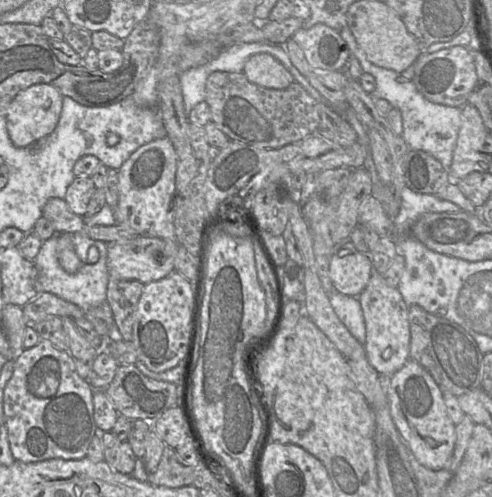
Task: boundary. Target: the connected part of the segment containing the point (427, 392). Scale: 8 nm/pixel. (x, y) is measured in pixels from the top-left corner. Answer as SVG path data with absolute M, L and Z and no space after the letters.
M410 358L391 376L387 394L391 417L416 459L431 470L449 468L456 442L456 425L447 413L444 394L433 377Z

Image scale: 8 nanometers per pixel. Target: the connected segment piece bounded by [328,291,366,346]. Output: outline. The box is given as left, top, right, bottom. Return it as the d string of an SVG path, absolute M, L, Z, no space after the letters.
M337 291L328 294L331 306L340 321L356 340L364 346L366 342L366 327L358 298L343 295Z

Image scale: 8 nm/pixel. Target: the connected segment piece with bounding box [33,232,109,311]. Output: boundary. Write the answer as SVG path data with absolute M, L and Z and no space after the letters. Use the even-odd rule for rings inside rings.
M81 232L74 233L72 235L72 242L81 262L81 267L76 273L68 274L59 264L57 242L57 234L44 241L33 261L42 291L54 294L67 302L75 304L83 311L104 303L106 301L106 290L109 280L107 268L108 244L103 241L93 240ZM91 246L95 246L99 252L99 260L95 264L88 263L87 253Z

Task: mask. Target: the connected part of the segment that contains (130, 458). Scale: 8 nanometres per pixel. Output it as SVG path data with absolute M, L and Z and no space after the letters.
M112 431L100 434L104 450L104 461L113 470L130 475L134 470L137 457L133 453L129 442L119 440Z

